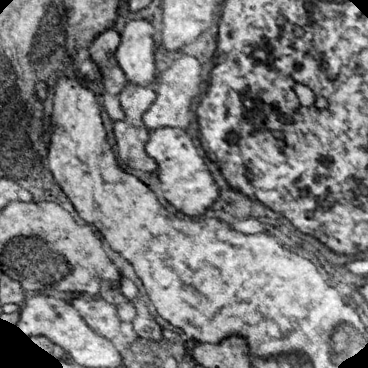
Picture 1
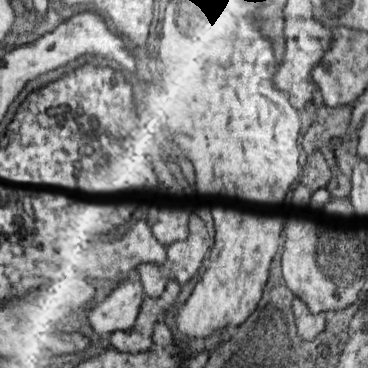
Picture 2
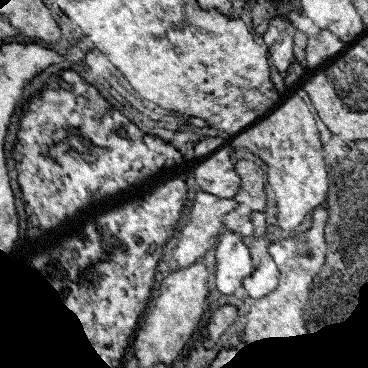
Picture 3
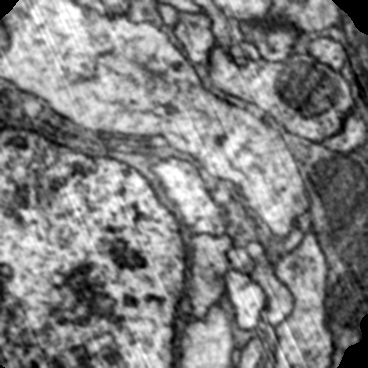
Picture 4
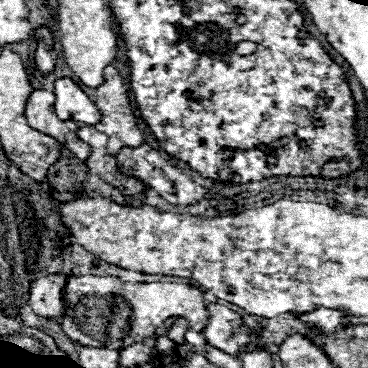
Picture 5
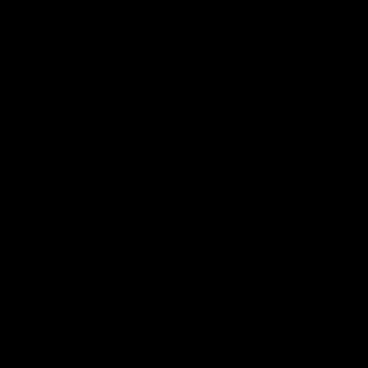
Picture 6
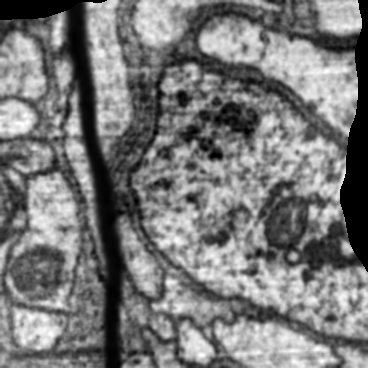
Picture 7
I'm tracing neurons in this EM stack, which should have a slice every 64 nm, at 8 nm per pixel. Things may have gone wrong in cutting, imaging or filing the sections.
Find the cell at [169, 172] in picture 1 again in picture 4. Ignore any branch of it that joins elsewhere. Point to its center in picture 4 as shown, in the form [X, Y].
[185, 184]

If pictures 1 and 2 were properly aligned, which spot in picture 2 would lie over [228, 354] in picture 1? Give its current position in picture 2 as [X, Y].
[287, 81]

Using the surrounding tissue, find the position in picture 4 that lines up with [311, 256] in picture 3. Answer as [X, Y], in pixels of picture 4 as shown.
[313, 268]

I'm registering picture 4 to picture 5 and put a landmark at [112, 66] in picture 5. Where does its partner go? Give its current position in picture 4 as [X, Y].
[197, 317]

